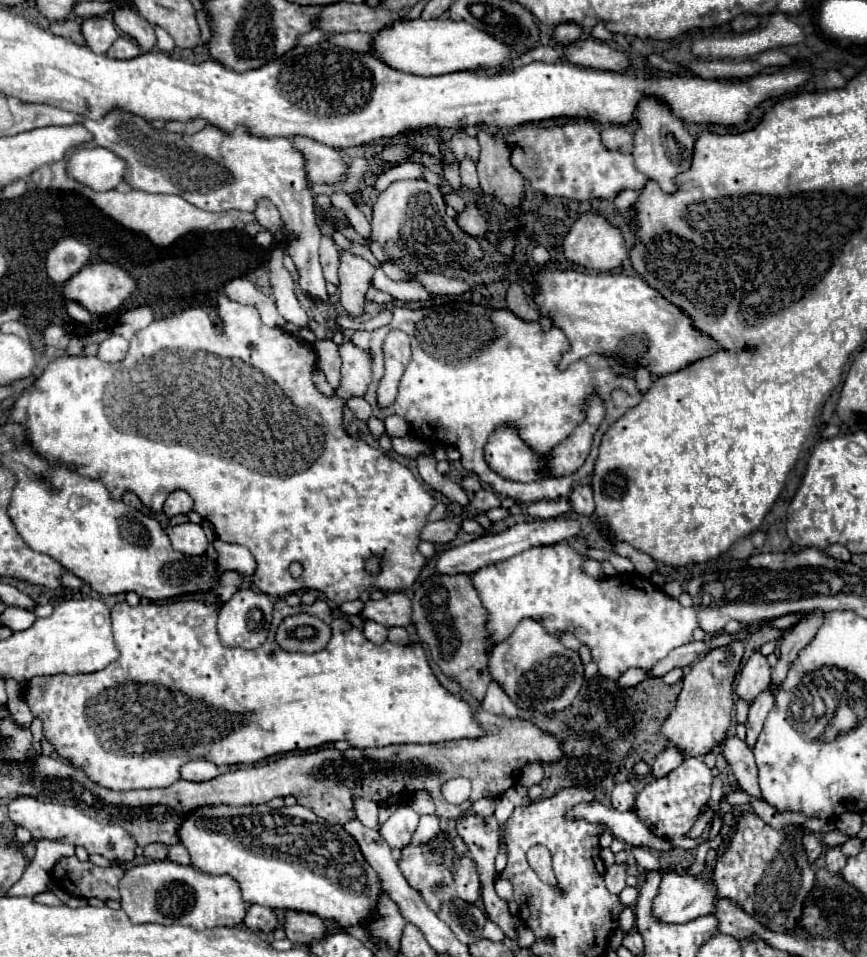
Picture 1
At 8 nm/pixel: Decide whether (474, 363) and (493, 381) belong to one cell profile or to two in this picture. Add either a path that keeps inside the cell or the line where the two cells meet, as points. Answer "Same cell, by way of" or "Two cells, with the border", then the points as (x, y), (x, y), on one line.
Same cell, by way of (497, 379)

